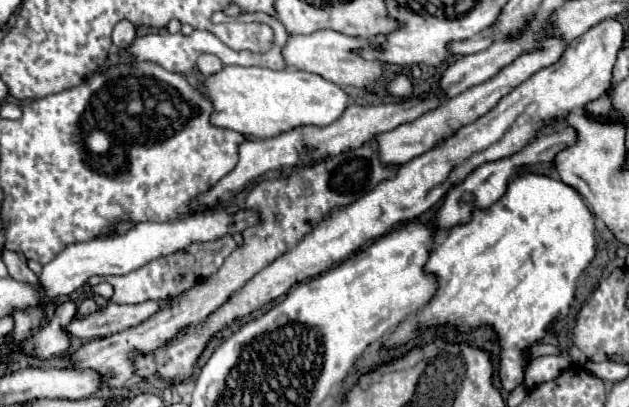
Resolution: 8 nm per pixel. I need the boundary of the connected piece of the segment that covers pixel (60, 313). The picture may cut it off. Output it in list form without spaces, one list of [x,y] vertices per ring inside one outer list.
[[[64,300],[54,308],[52,320],[36,330],[30,338],[20,344],[20,352],[36,352],[40,358],[58,358],[70,348],[70,340],[66,334],[66,324],[76,314],[76,304],[72,300]]]

